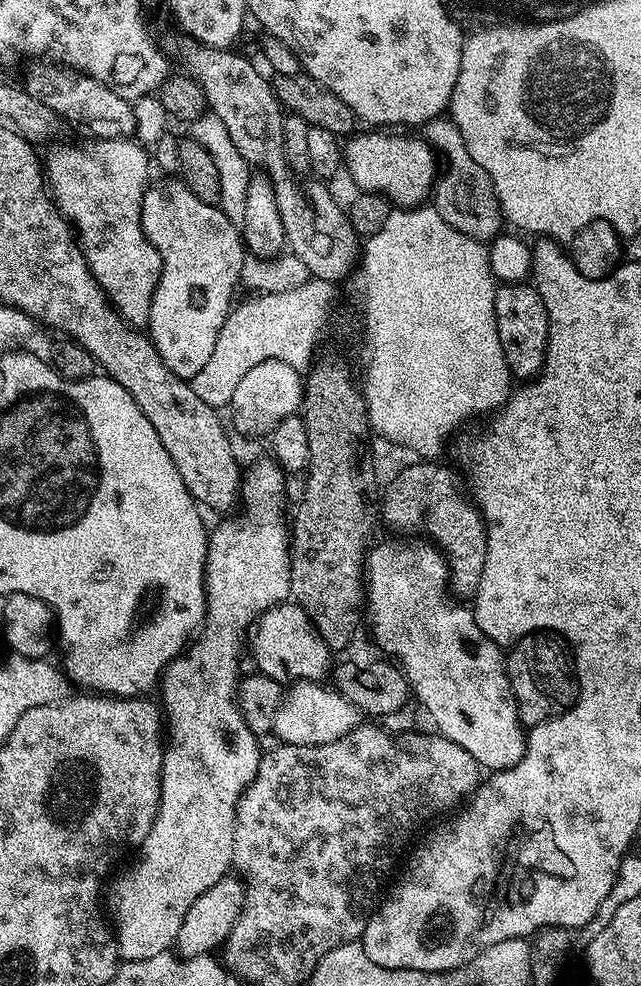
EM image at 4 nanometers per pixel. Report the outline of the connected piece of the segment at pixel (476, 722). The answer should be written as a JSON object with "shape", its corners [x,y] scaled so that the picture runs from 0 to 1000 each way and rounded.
{"shape":[[[630,546],[612,547],[618,548],[582,551],[571,560],[571,621],[580,624],[580,641],[588,651],[619,665],[616,668],[621,676],[630,681],[641,705],[661,713],[669,728],[680,733],[679,741],[685,745],[721,757],[721,761],[738,767],[750,780],[778,781],[802,777],[817,767],[821,738],[811,732],[805,710],[799,707],[789,665],[782,654],[758,647],[741,631],[733,632],[732,618],[729,621],[711,613],[694,615],[693,626],[682,631],[680,637],[655,637],[655,620],[666,613],[686,613],[693,609],[696,592],[686,587],[696,584],[696,568],[686,557],[666,547],[644,547],[649,548],[644,552],[635,552]]]}

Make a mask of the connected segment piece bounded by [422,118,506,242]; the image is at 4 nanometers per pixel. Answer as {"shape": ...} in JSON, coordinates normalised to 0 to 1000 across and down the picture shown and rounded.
{"shape":[[[702,120],[669,122],[658,130],[660,141],[674,147],[676,151],[691,163],[690,173],[682,177],[680,186],[671,200],[672,210],[679,211],[685,219],[708,233],[727,237],[727,241],[739,241],[750,245],[766,245],[782,238],[789,224],[780,216],[780,206],[768,188],[764,176],[733,160],[733,152],[727,152],[727,144],[715,132],[715,128]]]}

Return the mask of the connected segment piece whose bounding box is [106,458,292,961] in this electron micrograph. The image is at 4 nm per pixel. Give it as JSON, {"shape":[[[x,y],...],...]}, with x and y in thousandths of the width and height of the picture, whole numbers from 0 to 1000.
{"shape":[[[417,466],[399,467],[388,475],[385,472],[379,480],[374,501],[381,523],[370,527],[345,526],[349,528],[337,537],[329,537],[318,579],[318,601],[324,608],[318,632],[304,648],[253,683],[259,758],[250,786],[246,826],[240,830],[240,838],[234,838],[234,846],[228,846],[211,865],[214,868],[206,881],[190,885],[181,894],[176,891],[175,902],[165,905],[165,921],[172,926],[181,959],[195,975],[240,972],[264,965],[275,956],[278,943],[290,931],[290,923],[296,923],[300,916],[321,903],[328,903],[334,895],[357,887],[362,880],[368,818],[374,807],[399,787],[409,766],[406,752],[387,739],[371,713],[371,699],[378,689],[374,664],[384,661],[384,642],[410,621],[431,613],[445,612],[456,604],[452,535],[446,523],[443,527],[446,480],[429,466]]]}

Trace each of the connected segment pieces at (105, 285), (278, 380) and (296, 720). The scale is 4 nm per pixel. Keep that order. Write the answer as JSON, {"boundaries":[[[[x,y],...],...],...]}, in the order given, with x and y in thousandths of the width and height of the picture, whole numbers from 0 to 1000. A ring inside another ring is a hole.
{"boundaries":[[[[204,140],[145,141],[144,146],[83,145],[67,167],[75,194],[94,216],[115,229],[137,273],[187,324],[218,335],[231,328],[253,262],[222,233],[222,201],[234,186],[234,158],[211,144]]],[[[434,364],[406,367],[371,387],[357,410],[367,436],[384,442],[418,442],[443,424],[463,419],[473,413],[473,380],[456,371]]],[[[470,690],[457,693],[445,701],[434,724],[427,724],[424,737],[424,742],[431,744],[438,755],[502,757],[509,753],[521,753],[537,747],[546,740],[566,733],[566,723],[534,707],[523,697],[504,698],[505,696],[491,690]]]]}

